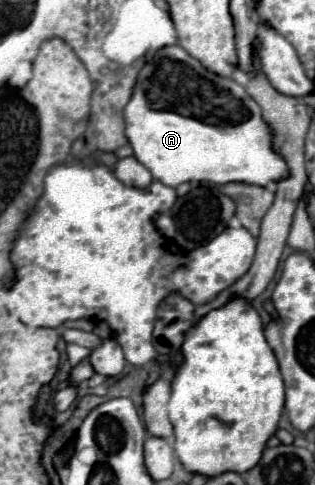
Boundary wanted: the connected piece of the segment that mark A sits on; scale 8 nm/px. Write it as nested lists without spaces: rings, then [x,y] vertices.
[[[169,45],[165,49],[159,49],[151,61],[147,61],[139,75],[137,75],[137,83],[135,83],[135,89],[133,89],[133,95],[129,99],[129,103],[125,105],[123,109],[123,119],[125,119],[125,137],[129,141],[129,145],[133,147],[133,155],[135,159],[145,165],[151,175],[161,181],[163,185],[169,185],[169,187],[177,187],[185,181],[209,181],[209,183],[215,183],[215,185],[223,185],[223,183],[231,183],[231,181],[241,181],[241,183],[251,183],[251,185],[267,185],[269,181],[279,181],[281,177],[287,177],[287,165],[285,161],[281,161],[281,157],[277,157],[277,153],[273,153],[273,143],[271,143],[271,127],[265,125],[263,117],[261,117],[261,109],[259,105],[247,95],[247,91],[235,83],[231,77],[223,77],[223,75],[217,75],[209,69],[205,69],[201,65],[201,61],[197,61],[195,57],[191,57],[185,49],[181,49],[181,45]]]

